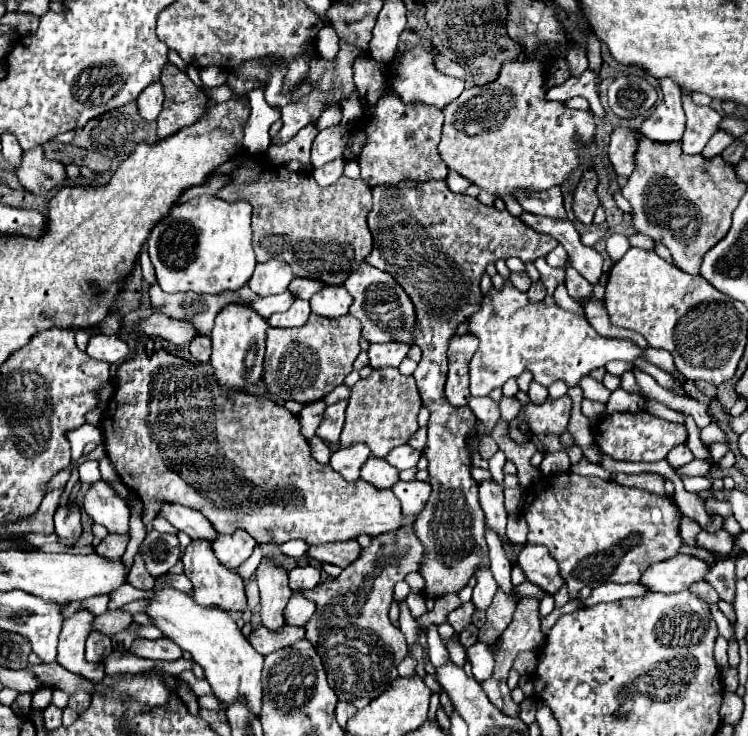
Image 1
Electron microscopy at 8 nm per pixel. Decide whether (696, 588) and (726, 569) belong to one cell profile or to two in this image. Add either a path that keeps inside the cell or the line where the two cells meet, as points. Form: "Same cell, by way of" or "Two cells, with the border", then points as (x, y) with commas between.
Two cells, with the border (704, 580), (707, 581), (709, 585), (712, 585), (717, 590), (717, 593), (719, 593), (721, 599)

